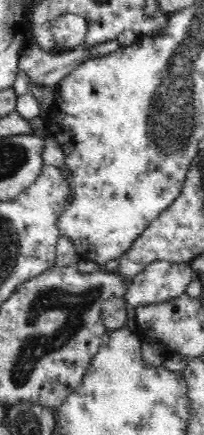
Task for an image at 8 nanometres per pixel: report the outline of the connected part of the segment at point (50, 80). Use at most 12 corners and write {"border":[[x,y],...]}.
{"border":[[30,30],[18,68],[30,83],[55,88],[80,63],[109,55],[113,39],[52,53]]}

